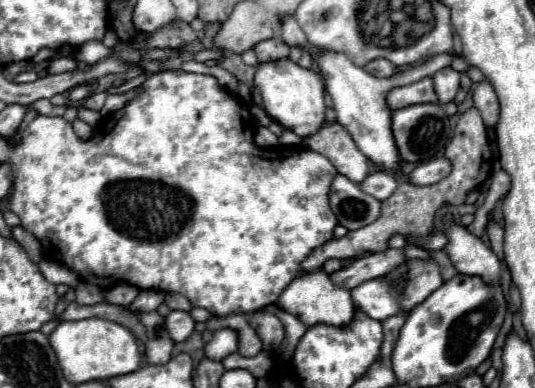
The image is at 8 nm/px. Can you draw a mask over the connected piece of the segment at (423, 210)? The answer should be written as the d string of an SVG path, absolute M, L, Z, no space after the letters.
M469 108L459 116L459 122L455 126L453 138L445 148L445 158L453 162L453 170L447 178L433 186L413 186L409 182L401 182L397 190L381 202L381 218L373 222L373 226L363 226L361 230L347 232L345 238L331 238L323 246L315 248L305 262L301 264L301 272L317 270L323 266L329 258L357 258L369 252L383 252L387 248L387 240L393 234L403 236L429 236L433 234L433 216L435 212L445 204L463 204L467 194L481 188L481 184L489 178L493 168L493 154L487 140L487 128L481 120L481 114L475 108Z

